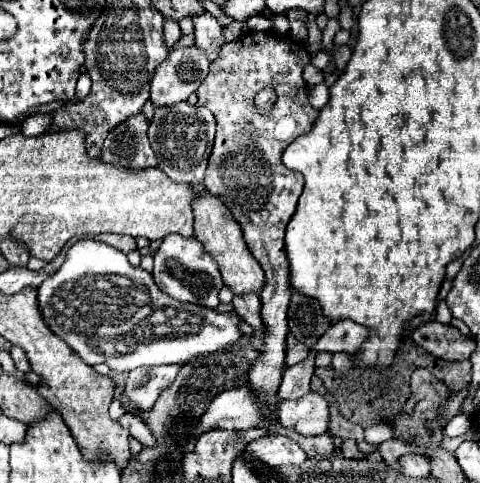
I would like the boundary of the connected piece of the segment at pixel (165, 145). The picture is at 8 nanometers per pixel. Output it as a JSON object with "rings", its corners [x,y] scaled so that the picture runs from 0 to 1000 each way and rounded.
{"rings":[[[394,211],[323,224],[323,240],[310,257],[306,282],[331,331],[331,348],[360,377],[415,381],[423,373],[431,331],[444,311],[444,282],[448,282],[448,244],[431,224],[398,219]]]}

